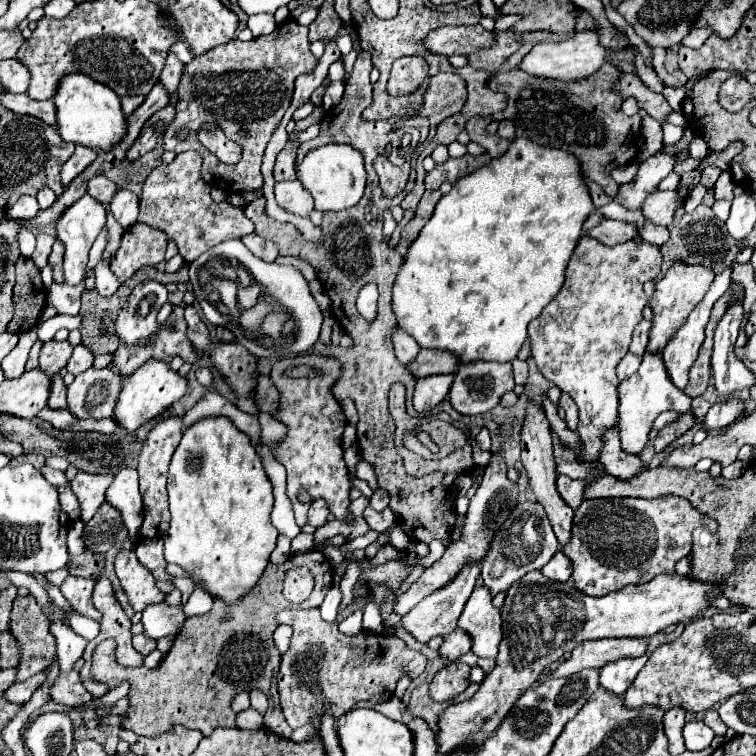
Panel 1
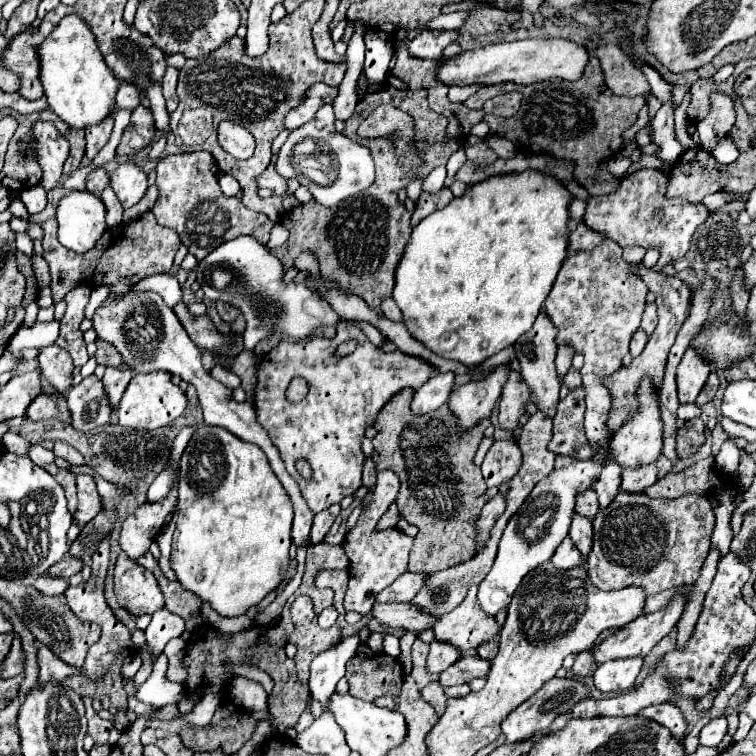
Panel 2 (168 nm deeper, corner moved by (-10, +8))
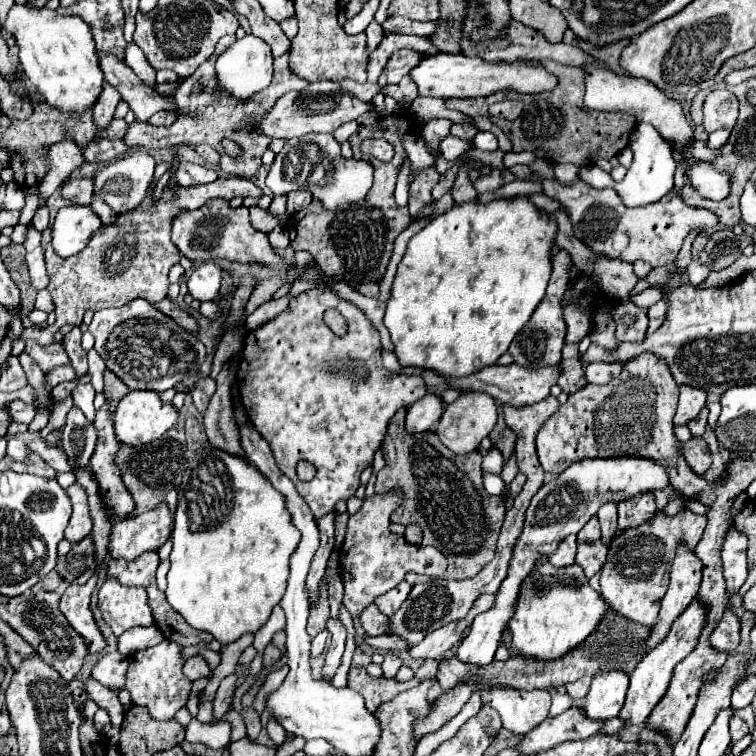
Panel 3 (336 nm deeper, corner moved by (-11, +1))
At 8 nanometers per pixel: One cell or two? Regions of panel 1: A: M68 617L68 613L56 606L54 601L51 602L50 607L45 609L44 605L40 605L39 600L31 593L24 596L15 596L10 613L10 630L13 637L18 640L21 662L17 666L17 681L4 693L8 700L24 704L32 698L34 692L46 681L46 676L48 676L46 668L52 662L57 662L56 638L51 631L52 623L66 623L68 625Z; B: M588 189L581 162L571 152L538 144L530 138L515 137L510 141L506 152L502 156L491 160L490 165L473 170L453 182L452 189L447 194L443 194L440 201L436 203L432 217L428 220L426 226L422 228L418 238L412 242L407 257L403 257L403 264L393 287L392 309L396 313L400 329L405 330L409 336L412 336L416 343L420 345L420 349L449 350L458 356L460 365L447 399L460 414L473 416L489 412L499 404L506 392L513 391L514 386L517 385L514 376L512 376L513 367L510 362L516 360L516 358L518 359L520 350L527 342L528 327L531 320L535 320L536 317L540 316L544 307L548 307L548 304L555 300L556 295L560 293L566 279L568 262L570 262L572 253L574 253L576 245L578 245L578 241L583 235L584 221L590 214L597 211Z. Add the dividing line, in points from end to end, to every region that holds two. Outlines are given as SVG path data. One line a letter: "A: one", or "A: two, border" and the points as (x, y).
A: two, border (45, 671), (39, 671), (22, 681), (17, 681)
B: two, border (509, 362), (474, 360), (460, 364)

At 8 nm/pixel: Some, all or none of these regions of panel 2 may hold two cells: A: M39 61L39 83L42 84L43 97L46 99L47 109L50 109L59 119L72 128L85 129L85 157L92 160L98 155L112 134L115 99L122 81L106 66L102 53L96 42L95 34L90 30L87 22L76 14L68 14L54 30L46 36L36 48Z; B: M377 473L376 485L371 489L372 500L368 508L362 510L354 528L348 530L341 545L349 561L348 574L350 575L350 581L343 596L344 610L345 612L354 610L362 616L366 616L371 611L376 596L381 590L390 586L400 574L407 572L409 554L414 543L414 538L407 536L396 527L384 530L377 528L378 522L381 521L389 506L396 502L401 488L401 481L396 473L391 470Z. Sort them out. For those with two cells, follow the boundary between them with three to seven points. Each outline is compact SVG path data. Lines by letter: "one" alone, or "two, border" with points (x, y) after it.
A: two, border (113, 107), (104, 119), (91, 123), (85, 129)
B: one

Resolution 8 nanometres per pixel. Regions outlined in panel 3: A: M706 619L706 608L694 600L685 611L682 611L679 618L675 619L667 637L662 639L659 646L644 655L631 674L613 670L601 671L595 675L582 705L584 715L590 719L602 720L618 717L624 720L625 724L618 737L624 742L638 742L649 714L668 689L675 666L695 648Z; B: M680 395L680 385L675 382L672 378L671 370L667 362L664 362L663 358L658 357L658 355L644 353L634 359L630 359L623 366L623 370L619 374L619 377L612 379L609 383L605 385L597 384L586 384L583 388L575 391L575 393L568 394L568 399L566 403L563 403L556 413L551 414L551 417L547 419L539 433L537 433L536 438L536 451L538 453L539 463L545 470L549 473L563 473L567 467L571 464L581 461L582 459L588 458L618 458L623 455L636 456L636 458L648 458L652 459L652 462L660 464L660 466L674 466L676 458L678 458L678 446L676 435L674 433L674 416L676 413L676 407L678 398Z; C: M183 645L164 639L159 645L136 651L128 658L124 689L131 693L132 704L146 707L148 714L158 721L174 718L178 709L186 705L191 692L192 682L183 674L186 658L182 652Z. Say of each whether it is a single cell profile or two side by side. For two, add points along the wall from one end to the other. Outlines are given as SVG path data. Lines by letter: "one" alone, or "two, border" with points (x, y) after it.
A: two, border (630, 674), (625, 698), (618, 716)
B: one
C: one

